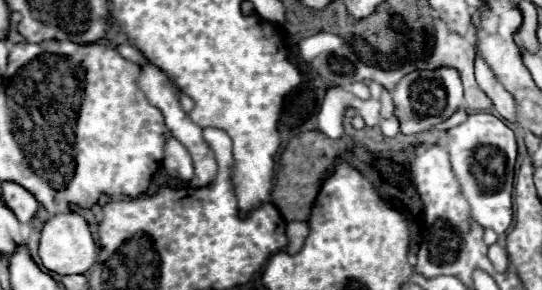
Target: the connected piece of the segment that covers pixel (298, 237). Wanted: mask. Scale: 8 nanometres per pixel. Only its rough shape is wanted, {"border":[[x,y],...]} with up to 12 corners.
{"border":[[290,221],[286,253],[298,253],[308,237],[308,223]]}

